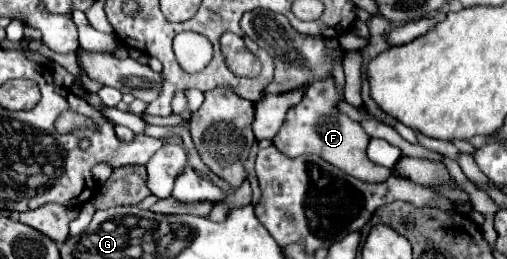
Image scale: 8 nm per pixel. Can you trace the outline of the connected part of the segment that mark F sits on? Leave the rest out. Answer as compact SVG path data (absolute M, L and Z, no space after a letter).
M324 80L324 84L316 84L316 88L308 88L302 102L296 108L288 110L280 132L272 140L274 146L280 148L280 152L286 154L288 158L298 158L302 154L314 154L362 182L388 180L392 176L392 170L372 164L368 160L366 146L368 146L370 136L362 130L358 122L352 122L348 116L340 114L334 108L338 100L344 100L344 96L340 90L336 90L332 80Z

